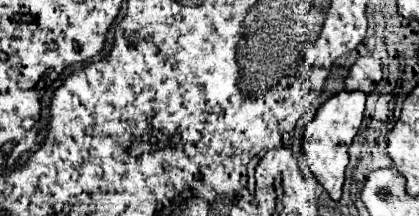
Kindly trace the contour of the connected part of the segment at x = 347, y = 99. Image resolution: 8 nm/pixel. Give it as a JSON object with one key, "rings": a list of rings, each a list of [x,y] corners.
{"rings":[[[342,90],[342,92],[334,94],[328,102],[324,102],[318,108],[316,116],[308,124],[304,138],[302,138],[302,152],[308,158],[312,174],[316,176],[316,180],[326,188],[326,192],[334,200],[340,200],[340,196],[342,196],[344,170],[348,164],[348,146],[350,146],[352,138],[356,136],[360,122],[364,118],[364,102],[366,102],[364,92]]]}

